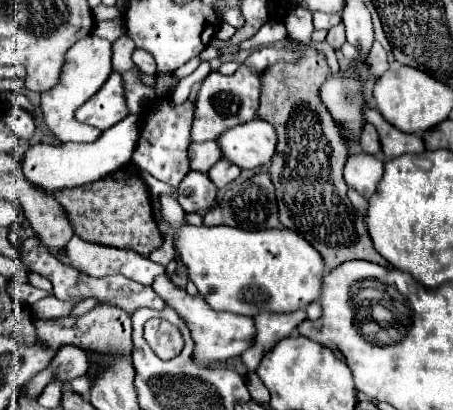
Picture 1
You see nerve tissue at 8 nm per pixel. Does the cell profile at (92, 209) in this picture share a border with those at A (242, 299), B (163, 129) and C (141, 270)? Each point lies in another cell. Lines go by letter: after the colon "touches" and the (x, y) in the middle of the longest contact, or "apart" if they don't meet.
A: touches (158, 225)
B: touches (135, 165)
C: touches (111, 246)

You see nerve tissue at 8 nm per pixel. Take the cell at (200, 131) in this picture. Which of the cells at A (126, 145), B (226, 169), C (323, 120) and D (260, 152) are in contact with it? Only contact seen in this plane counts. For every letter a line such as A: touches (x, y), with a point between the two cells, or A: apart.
A: apart
B: apart
C: touches (260, 94)
D: touches (235, 125)

